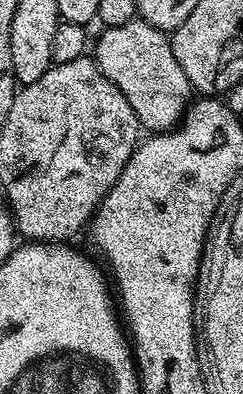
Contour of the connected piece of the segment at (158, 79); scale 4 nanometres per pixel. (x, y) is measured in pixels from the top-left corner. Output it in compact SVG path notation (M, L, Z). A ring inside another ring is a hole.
M139 19L118 27L107 27L103 32L104 34L94 41L94 60L102 75L106 75L106 79L110 79L110 83L114 83L114 87L118 87L122 95L126 95L126 103L134 107L134 115L138 115L145 130L158 134L175 129L193 100L194 90L186 79L186 71L182 71L182 67L178 67L178 59L174 59L169 34Z

